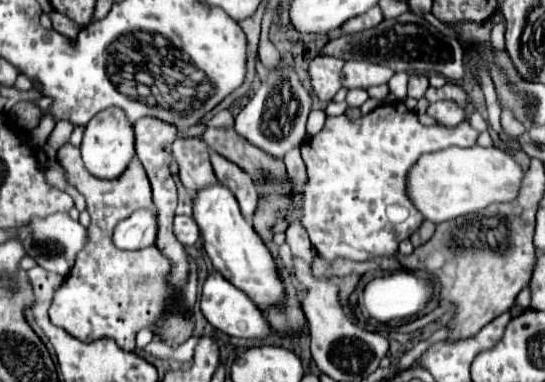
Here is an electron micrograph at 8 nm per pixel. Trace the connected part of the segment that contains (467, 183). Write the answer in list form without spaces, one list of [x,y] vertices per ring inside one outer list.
[[[495,146],[471,148],[445,148],[439,152],[423,154],[407,174],[407,192],[417,210],[435,224],[453,220],[485,210],[489,204],[509,202],[517,198],[525,172],[507,150]]]

